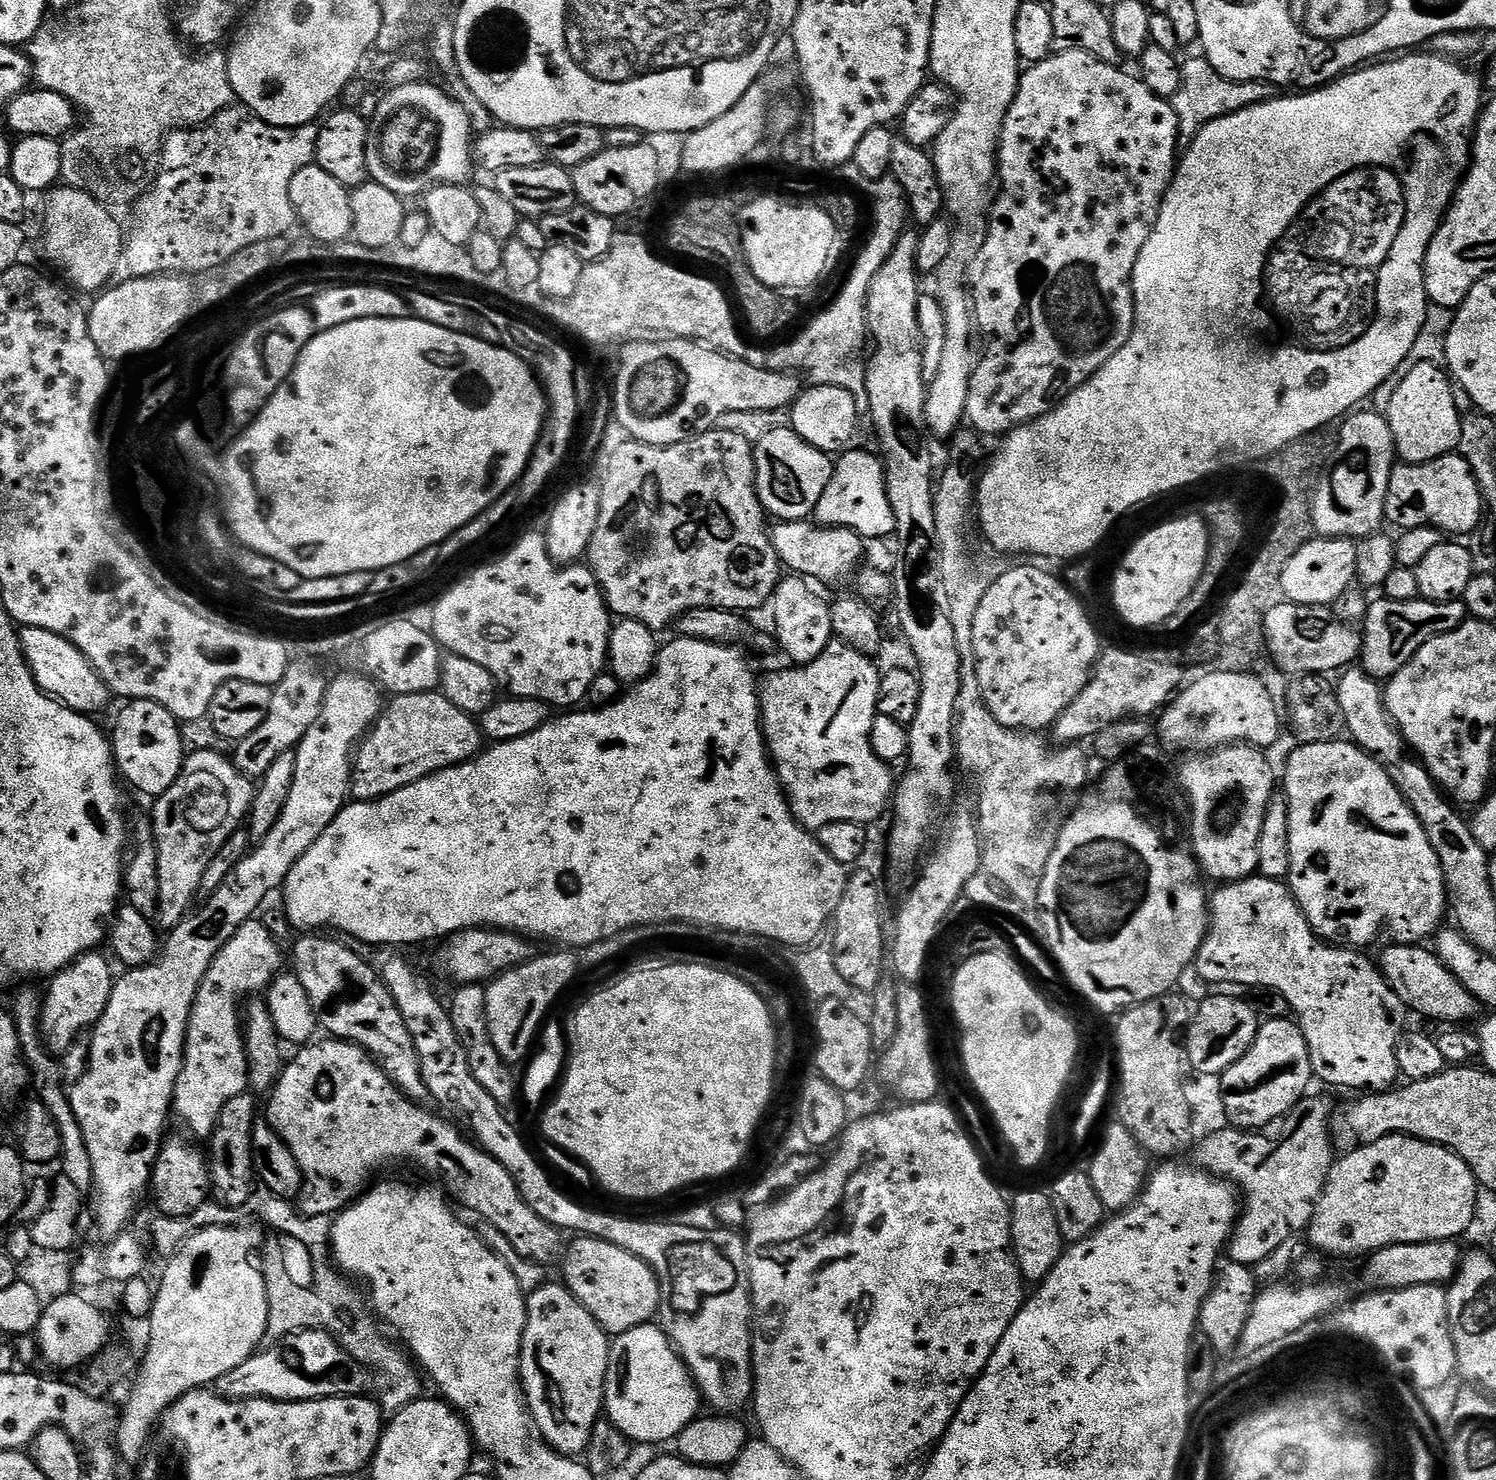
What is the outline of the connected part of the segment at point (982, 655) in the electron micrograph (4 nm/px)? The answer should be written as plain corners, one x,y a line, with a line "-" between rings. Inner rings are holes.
1012,568
988,585
978,614
974,614
974,654
978,658
978,682
990,714
1007,728
1051,729
1057,718
1082,694
1102,651
1100,636
1079,604
1077,593
1063,579
1040,568

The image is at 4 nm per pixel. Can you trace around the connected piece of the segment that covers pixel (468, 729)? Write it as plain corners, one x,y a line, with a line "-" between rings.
443,691
392,696
385,703
384,711
376,719
376,723
368,729
368,735
360,741
354,753
351,795
360,802
381,800
383,796
394,794
422,778
433,776
435,772
441,772
455,764
465,764
467,760
476,759
485,744
486,737
480,731
479,723
467,712
458,710
458,706
454,706
454,702
450,702
444,697

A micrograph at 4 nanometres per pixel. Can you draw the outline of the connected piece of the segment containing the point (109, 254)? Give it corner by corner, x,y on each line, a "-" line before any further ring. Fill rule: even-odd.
60,186
49,191
46,199
48,205
44,208
44,252
48,255
49,262
65,276
63,279
73,289
81,288
84,292
92,292
91,294
99,293
109,283
107,280
115,274
116,267
119,269
122,264
122,231
116,225
115,218
108,213
111,211
105,205
82,188

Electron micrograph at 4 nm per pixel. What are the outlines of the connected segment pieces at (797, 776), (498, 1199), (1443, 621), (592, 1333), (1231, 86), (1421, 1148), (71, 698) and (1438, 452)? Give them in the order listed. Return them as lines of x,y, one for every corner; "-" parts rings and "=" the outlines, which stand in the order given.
833,638
822,650
822,654
810,664
799,666
787,666
781,672
772,672
768,677
763,677
760,684
760,718
764,726
764,743
768,745
768,754
772,757
776,773
780,776
780,785
784,788
784,794
788,797
788,804
792,807
792,815
796,821
809,830
819,830
830,826
834,822
854,822
865,826
871,825
871,820
876,820
884,811
889,811
890,801
894,796
894,780
892,784
892,772
889,761
878,758
872,749
872,727
877,718
878,690
880,689
881,669
876,669
877,661
873,657
865,656
854,646
846,641
=
324,1038
321,1044
316,1043
317,1042
309,1042
304,1044
303,1047
297,1051
300,1053
297,1054
296,1061
294,1061
293,1064
285,1063
283,1065
280,1079
276,1081
275,1088
271,1089
270,1095
267,1097
269,1100
266,1122
277,1134
279,1134
282,1138
282,1142
286,1142
290,1154
294,1154
294,1158
298,1162
298,1166
304,1175
304,1190
298,1200
298,1208
303,1215
327,1216
329,1218
335,1217
337,1214
343,1212
349,1204
355,1204
356,1201
368,1191
370,1185
373,1183
374,1177
372,1177
372,1175
374,1175
375,1172
380,1172
383,1168
390,1167
391,1164
413,1164
414,1167
421,1168
421,1170
428,1175
425,1177
439,1182
453,1197
456,1195
470,1211
477,1212
482,1219
488,1220
484,1222
487,1222
491,1227
497,1228
497,1230
512,1244
513,1253
515,1253
517,1257
520,1255
522,1259
533,1260
536,1264
552,1264
555,1260
557,1263
557,1261
561,1259
562,1253
566,1248
566,1240
563,1240
565,1237
562,1235
561,1229
554,1227
553,1224
548,1224
542,1218
538,1218
538,1214
534,1214
534,1210
530,1210
530,1206
526,1206
526,1202
522,1198
522,1194
514,1182
514,1178
506,1170
506,1166
502,1166
502,1162
495,1160
489,1152
484,1151
479,1144
473,1142
467,1135
464,1137
450,1121
443,1120
438,1113
431,1112
430,1109
424,1108
428,1106
411,1100
410,1097
408,1097
408,1095
384,1073
384,1069
380,1067
377,1059
366,1049
361,1048
357,1044
352,1044
350,1041
333,1038
=
1387,598
1373,599
1368,606
1362,623
1363,648
1358,657
1364,671
1375,680
1387,682
1391,680
1430,638
1438,634
1450,634
1450,630
1458,630
1470,618
1468,607
1463,599
1434,602
1433,600
1411,600
1410,602
1394,602
=
563,1283
544,1284
541,1288
534,1289
533,1292
529,1291
526,1296
526,1303
528,1306
528,1321
524,1327
524,1341
520,1351
520,1383
524,1385
524,1399
528,1402
528,1411
532,1414
532,1422
536,1425
537,1432
544,1437
546,1443
554,1451
561,1452
563,1456
575,1457
587,1449
592,1437
592,1427
596,1425
597,1420
601,1419
604,1412
604,1387
606,1386
606,1374
608,1373
610,1336
590,1314
590,1310
586,1310
586,1306
582,1306
582,1302
578,1302
578,1298
574,1298
572,1291
=
1203,58
1197,60
1184,60
1182,64
1182,86
1178,94
1170,98
1170,103
1174,114
1178,118
1178,130
1181,141
1190,142
1199,132
1210,122
1214,122
1223,116
1234,114
1243,108
1249,108
1251,104
1261,104
1276,99
1278,88
1275,84
1267,84
1261,80
1251,80
1250,82
1234,82
=
1387,1136
1341,1155
1333,1163
1306,1237
1317,1248
1313,1249
1325,1257
1363,1257
1379,1248
1410,1242
1459,1241
1460,1235
1476,1220
1476,1192
1476,1175
1457,1152
1413,1136
=
21,627
19,634
20,645
24,650
24,656
28,659
36,684
47,696
59,704
65,704
70,710
85,714
97,714
96,712
102,711
107,706
108,700
110,701
108,686
96,673
86,654
78,650
78,646
74,646
69,640
50,630
41,628
=
1432,364
1415,366
1410,374
1402,381
1402,386
1394,393
1390,400
1389,410
1386,413
1388,425
1392,431
1392,437
1396,443
1397,457
1406,464
1425,464
1431,460
1437,460
1443,456
1453,455
1459,446
1459,439
1462,436
1460,420
1461,410
1456,409
1458,398
1451,393
1453,381
1449,373
1443,367

